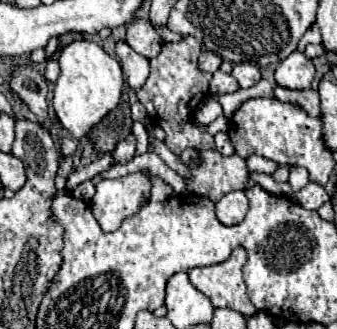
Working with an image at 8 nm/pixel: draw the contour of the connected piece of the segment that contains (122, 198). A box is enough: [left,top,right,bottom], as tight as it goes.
[93,173,153,231]

